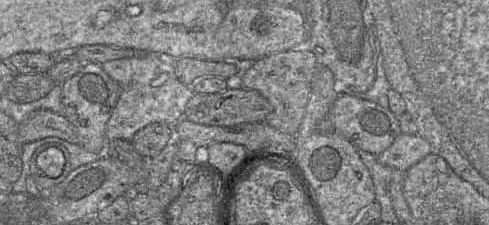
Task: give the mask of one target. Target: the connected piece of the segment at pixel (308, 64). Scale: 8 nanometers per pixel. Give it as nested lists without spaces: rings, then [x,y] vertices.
[[[304,49],[281,51],[254,61],[242,77],[242,86],[258,91],[272,105],[272,112],[264,122],[280,132],[296,135],[304,117],[311,82],[317,69],[317,58],[312,51]]]

